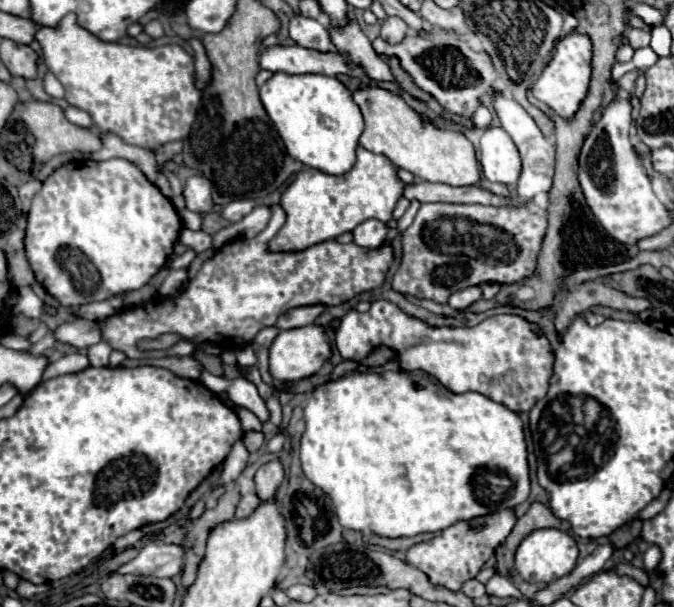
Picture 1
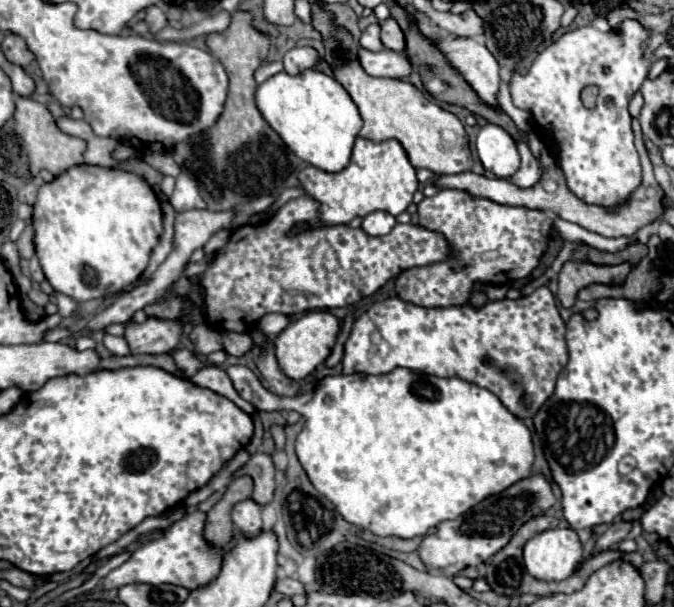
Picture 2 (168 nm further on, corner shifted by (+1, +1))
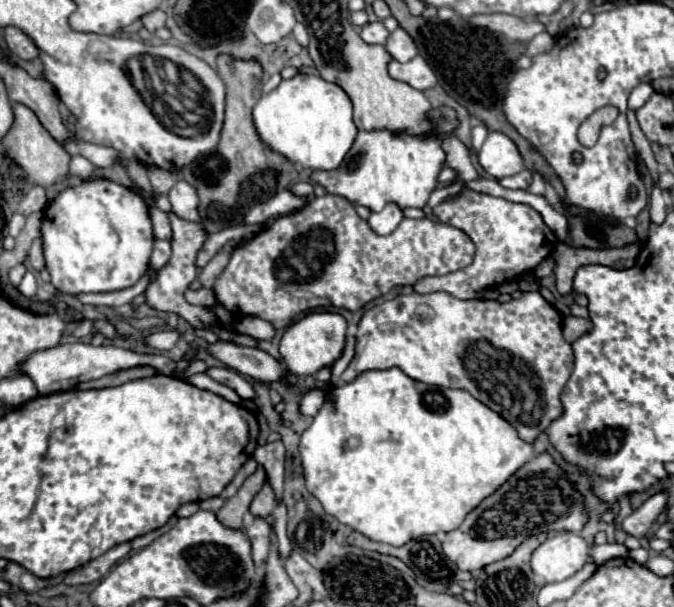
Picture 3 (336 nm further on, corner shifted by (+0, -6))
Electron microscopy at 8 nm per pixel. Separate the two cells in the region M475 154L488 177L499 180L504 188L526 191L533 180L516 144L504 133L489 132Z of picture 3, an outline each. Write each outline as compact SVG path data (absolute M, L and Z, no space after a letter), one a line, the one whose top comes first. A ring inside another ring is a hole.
M489 132L475 154L488 177L496 180L511 177L525 169L523 157L516 144L504 133Z
M525 168L523 171L520 171L520 173L516 173L516 175L499 179L499 183L504 188L526 191L532 180L532 172Z

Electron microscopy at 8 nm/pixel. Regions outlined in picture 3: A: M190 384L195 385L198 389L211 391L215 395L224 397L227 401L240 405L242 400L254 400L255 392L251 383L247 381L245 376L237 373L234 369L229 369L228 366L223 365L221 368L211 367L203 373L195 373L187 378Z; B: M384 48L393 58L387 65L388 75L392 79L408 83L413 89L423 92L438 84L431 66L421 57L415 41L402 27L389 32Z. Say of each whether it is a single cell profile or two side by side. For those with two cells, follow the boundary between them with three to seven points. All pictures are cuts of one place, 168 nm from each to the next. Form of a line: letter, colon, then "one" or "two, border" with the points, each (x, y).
A: two, border (204, 372), (229, 386), (242, 399)
B: two, border (419, 54), (405, 62), (393, 60)

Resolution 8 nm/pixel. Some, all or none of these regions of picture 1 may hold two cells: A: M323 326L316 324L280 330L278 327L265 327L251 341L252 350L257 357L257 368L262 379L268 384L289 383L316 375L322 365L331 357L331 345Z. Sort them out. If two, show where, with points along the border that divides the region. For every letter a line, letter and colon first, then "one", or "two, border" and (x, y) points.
A: two, border (280, 330), (273, 338), (268, 350), (268, 371), (276, 382)

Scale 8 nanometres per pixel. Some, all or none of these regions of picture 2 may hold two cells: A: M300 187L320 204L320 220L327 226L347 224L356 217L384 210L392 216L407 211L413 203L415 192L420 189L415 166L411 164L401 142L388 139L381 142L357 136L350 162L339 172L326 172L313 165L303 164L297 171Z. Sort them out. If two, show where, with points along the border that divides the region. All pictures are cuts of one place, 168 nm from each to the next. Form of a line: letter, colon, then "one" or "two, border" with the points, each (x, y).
A: one

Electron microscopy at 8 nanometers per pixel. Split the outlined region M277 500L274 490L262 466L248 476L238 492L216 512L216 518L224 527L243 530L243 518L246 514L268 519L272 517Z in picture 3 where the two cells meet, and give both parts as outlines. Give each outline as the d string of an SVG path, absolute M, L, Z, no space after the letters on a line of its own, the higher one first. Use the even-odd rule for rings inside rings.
M259 465L258 470L244 480L238 492L229 499L225 499L224 505L216 512L218 521L224 527L243 530L243 518L248 514L252 500L267 479L263 467Z
M267 479L260 492L252 500L248 513L255 517L268 519L272 517L276 504L277 500L275 499L274 490L272 490L270 482Z

